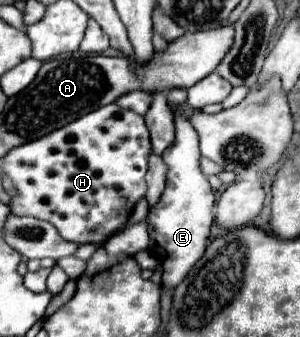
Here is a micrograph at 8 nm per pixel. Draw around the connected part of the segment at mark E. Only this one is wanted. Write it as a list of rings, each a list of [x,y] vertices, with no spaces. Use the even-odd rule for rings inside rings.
[[[175,117],[177,135],[173,145],[163,153],[163,161],[167,165],[165,191],[161,201],[147,215],[147,231],[151,237],[151,245],[159,245],[159,259],[163,261],[163,285],[173,289],[177,287],[187,273],[195,267],[195,263],[203,257],[211,225],[213,225],[213,207],[215,193],[207,181],[207,177],[199,169],[199,139],[195,137],[195,129],[183,121],[183,117]]]

